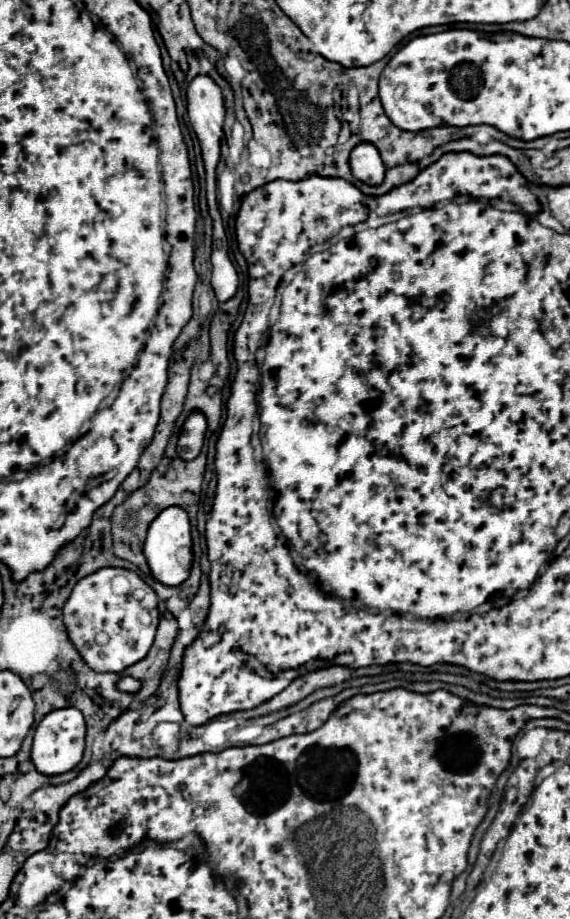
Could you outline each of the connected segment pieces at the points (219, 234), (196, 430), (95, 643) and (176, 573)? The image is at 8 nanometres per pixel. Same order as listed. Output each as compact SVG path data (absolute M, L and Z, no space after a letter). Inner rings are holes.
M217 217L213 225L215 227L213 227L213 253L211 253L211 265L213 265L211 285L213 285L217 301L223 303L231 299L237 291L237 273L227 255L227 239L225 239L221 219Z
M193 411L187 417L187 421L183 423L183 429L181 429L179 439L177 439L177 453L181 455L181 459L191 461L199 455L199 451L203 447L205 429L207 429L205 415L201 411Z
M105 567L77 581L63 605L63 623L69 641L93 671L121 673L141 661L153 643L159 623L157 595L137 573ZM99 635L107 635L109 641L99 641Z
M167 507L149 525L147 539L143 545L143 553L145 553L145 559L149 563L151 575L157 581L161 581L163 585L175 587L175 585L181 585L189 577L189 565L185 565L187 561L183 561L179 557L181 547L191 549L191 525L187 521L187 513L181 507Z

